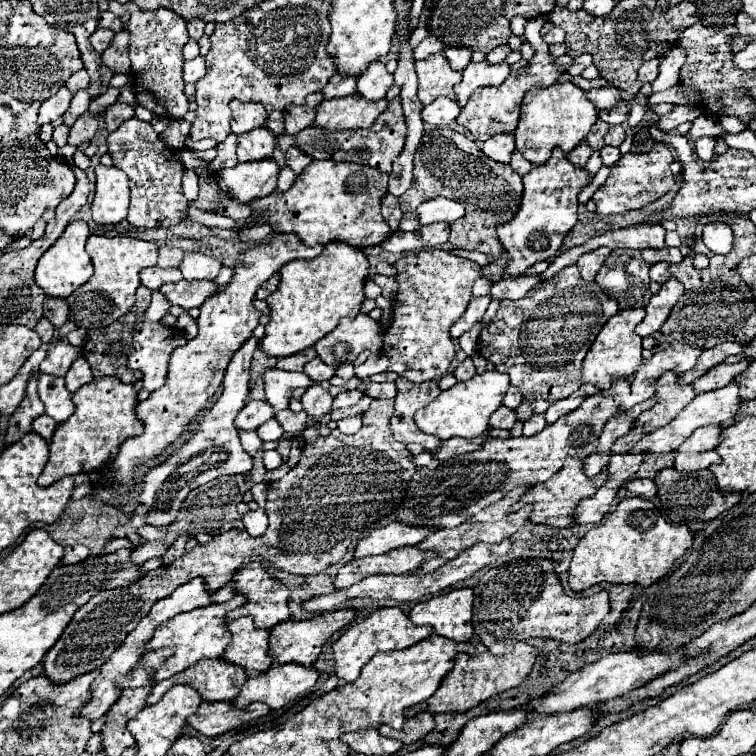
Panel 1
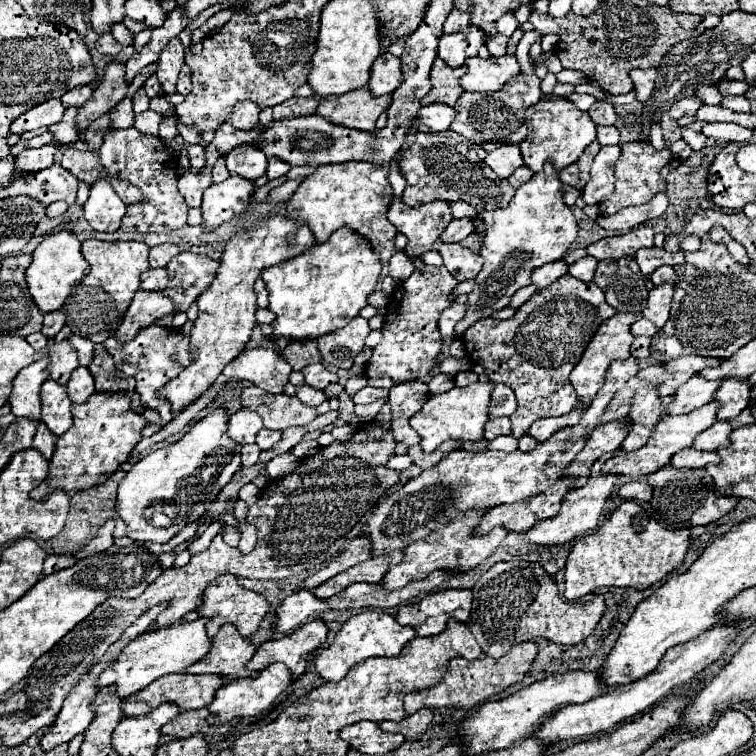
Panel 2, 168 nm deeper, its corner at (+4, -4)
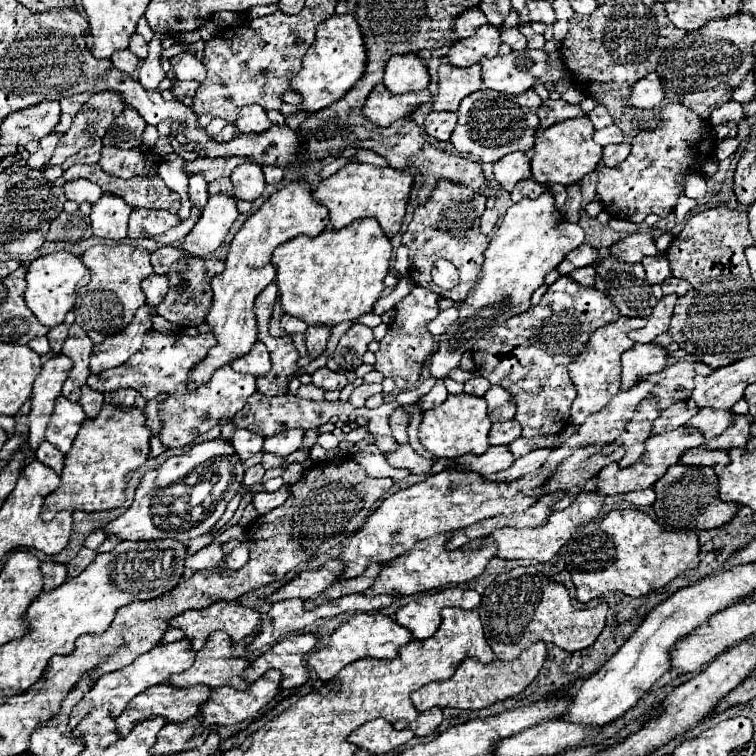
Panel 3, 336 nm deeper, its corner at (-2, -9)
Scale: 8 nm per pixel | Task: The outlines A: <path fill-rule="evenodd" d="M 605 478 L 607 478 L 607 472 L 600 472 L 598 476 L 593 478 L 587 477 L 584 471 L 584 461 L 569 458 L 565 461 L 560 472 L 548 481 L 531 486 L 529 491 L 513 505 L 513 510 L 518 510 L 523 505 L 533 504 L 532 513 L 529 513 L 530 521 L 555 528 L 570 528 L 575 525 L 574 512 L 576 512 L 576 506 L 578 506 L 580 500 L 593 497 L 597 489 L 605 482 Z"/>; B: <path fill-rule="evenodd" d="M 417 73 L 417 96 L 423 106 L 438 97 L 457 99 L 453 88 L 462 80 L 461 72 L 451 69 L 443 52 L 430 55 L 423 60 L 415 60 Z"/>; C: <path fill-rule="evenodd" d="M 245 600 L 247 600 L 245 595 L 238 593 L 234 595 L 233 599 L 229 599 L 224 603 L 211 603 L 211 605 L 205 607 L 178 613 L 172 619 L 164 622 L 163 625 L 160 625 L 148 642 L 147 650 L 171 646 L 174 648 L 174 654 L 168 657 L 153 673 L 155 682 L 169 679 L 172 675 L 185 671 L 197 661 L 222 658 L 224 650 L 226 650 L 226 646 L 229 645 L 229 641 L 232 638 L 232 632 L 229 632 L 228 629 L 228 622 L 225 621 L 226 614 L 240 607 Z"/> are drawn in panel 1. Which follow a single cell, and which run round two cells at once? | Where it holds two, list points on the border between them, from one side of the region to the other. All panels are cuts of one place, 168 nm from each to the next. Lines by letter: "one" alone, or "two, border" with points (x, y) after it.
A: one
B: one
C: one

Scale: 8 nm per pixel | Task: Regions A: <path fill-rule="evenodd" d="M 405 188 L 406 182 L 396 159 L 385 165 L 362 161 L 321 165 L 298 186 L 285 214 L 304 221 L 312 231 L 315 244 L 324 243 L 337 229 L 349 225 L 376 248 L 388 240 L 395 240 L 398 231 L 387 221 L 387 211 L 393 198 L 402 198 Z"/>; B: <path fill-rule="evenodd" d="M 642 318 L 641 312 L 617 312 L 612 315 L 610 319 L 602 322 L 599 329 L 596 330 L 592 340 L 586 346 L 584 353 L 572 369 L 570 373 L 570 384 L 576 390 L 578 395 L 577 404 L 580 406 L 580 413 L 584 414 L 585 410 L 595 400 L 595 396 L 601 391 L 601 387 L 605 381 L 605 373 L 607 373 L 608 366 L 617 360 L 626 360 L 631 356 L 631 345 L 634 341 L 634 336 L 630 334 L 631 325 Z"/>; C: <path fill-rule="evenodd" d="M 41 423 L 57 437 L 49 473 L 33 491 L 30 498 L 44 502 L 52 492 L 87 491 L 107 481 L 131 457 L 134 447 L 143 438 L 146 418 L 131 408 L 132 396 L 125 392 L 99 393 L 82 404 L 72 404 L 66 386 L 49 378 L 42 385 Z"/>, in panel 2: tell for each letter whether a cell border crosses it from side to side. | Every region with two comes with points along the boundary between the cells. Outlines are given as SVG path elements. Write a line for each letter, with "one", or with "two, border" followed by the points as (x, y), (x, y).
A: two, border (391, 164), (387, 178), (393, 197)
B: one
C: two, border (72, 404), (70, 407), (72, 414), (71, 425), (57, 437)

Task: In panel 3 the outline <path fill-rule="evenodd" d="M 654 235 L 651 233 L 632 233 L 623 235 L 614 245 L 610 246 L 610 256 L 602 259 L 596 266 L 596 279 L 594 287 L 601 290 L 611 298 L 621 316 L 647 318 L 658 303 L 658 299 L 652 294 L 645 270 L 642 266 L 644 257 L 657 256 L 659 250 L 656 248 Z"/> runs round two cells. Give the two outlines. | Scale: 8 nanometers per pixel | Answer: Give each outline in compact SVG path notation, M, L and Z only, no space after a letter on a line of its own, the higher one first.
M651 233L623 235L621 240L609 247L610 256L627 264L642 263L644 257L658 255L655 237Z
M608 256L596 266L594 287L611 298L621 316L647 318L658 303L642 263L627 264Z

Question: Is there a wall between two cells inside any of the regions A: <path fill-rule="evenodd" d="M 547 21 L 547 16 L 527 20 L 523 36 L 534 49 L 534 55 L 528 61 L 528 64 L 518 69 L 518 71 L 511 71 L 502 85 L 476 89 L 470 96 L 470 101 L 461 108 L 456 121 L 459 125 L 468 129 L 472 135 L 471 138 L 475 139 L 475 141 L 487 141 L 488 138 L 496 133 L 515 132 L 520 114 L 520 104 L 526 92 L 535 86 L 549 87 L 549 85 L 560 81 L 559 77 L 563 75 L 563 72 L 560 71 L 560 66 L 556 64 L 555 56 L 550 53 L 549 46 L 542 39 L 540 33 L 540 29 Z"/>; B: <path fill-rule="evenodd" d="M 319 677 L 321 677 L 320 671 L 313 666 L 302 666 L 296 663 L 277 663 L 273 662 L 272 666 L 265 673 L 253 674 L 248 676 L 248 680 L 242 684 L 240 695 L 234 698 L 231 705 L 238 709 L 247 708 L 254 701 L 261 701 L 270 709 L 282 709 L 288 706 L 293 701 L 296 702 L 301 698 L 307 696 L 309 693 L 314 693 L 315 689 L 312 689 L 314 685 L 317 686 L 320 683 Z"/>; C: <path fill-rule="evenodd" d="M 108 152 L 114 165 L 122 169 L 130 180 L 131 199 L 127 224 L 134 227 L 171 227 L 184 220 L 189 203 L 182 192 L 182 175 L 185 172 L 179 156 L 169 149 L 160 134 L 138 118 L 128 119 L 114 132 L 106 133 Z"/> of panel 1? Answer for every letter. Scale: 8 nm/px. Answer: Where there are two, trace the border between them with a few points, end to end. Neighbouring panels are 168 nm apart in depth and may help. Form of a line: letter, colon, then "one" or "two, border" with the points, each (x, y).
A: one
B: one
C: one

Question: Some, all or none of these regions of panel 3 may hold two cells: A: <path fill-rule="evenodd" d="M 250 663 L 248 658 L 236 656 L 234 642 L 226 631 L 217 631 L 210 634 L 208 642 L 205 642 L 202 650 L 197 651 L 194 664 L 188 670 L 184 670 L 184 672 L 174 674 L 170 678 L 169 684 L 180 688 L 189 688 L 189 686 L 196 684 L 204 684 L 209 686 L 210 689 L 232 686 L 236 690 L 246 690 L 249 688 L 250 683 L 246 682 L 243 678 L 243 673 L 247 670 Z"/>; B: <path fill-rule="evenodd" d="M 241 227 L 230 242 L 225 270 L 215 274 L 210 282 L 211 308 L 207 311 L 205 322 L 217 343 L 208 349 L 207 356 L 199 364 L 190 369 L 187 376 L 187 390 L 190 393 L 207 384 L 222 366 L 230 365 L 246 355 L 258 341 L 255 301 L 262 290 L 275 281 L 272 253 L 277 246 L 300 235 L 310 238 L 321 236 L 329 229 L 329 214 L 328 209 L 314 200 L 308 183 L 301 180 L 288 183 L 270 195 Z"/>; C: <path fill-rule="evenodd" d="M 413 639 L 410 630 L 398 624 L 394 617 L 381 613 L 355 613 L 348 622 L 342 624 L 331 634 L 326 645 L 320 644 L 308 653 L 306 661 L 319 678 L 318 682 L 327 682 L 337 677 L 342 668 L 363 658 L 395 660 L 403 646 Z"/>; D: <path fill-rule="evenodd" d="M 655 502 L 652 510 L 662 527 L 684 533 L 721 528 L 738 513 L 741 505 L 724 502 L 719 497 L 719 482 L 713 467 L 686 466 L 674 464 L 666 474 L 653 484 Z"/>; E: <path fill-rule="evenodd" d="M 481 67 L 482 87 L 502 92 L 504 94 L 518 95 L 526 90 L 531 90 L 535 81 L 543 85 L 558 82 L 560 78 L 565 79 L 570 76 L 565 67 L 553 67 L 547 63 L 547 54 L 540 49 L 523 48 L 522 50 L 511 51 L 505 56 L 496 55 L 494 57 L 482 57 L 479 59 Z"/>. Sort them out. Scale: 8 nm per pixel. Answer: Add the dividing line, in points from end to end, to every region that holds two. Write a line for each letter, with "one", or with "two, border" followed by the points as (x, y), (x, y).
A: one
B: one
C: one
D: one
E: one

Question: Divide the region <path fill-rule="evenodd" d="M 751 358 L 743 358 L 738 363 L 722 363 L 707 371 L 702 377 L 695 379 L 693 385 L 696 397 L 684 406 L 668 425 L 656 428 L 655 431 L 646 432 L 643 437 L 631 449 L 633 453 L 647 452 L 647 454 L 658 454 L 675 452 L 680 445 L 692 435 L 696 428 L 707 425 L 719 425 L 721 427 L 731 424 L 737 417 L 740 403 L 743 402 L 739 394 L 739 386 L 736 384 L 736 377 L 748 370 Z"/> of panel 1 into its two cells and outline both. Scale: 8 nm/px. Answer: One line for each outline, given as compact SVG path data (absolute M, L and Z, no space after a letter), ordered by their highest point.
M743 358L738 363L722 363L716 365L707 371L702 377L695 379L691 385L693 385L694 392L696 394L706 393L714 389L721 389L728 383L739 377L744 371L748 370L751 358Z
M736 380L731 381L721 389L714 389L706 393L696 394L693 401L684 406L668 425L656 428L655 431L646 432L643 437L631 449L633 453L647 452L647 454L658 454L675 452L680 448L680 445L692 435L696 428L705 427L707 425L719 425L721 427L731 424L737 417L739 412L740 403L743 400L740 398L739 386Z

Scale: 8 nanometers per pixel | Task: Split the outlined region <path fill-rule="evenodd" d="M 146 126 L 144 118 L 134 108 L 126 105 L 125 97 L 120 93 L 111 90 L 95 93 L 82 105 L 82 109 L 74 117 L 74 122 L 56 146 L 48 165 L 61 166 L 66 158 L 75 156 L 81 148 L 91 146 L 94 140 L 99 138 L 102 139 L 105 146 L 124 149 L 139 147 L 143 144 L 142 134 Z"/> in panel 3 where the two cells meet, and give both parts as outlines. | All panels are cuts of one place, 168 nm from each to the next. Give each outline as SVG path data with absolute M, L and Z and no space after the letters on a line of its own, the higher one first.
M111 90L95 93L82 105L70 129L56 146L48 165L61 166L66 158L73 157L94 140L104 137L115 118L126 107L125 97Z
M126 105L101 139L105 146L124 149L139 147L143 144L142 134L146 126L144 118L134 108Z

